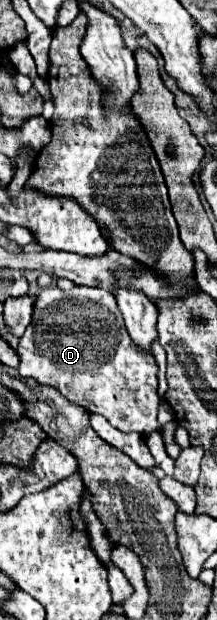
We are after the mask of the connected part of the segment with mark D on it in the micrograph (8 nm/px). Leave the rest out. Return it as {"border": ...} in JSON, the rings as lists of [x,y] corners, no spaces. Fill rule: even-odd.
{"border":[[[55,287],[39,291],[35,295],[35,307],[33,321],[17,347],[21,357],[21,377],[33,377],[41,385],[59,389],[61,395],[71,403],[81,405],[89,413],[101,413],[113,427],[121,431],[137,431],[141,435],[157,431],[157,407],[161,403],[157,395],[159,365],[151,351],[141,351],[127,335],[121,313],[117,313],[115,297],[107,289],[77,287],[75,291],[67,293]]]}

